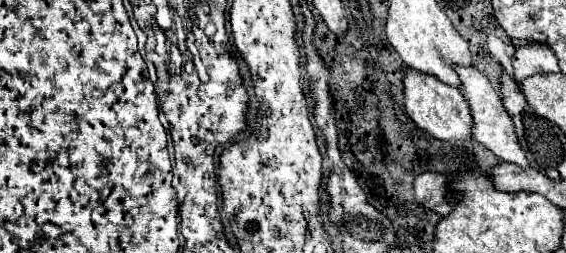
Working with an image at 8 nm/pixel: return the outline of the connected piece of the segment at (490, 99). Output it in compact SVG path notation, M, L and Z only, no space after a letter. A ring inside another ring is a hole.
M455 66L455 72L459 74L461 80L461 94L465 96L469 108L471 108L471 116L473 116L473 138L477 142L481 142L485 148L489 148L493 154L497 154L501 160L505 162L513 162L517 166L527 168L527 158L523 154L523 148L519 146L517 138L515 138L515 130L511 124L511 118L507 118L507 112L503 110L503 106L499 106L499 94L493 90L491 82L473 66Z

